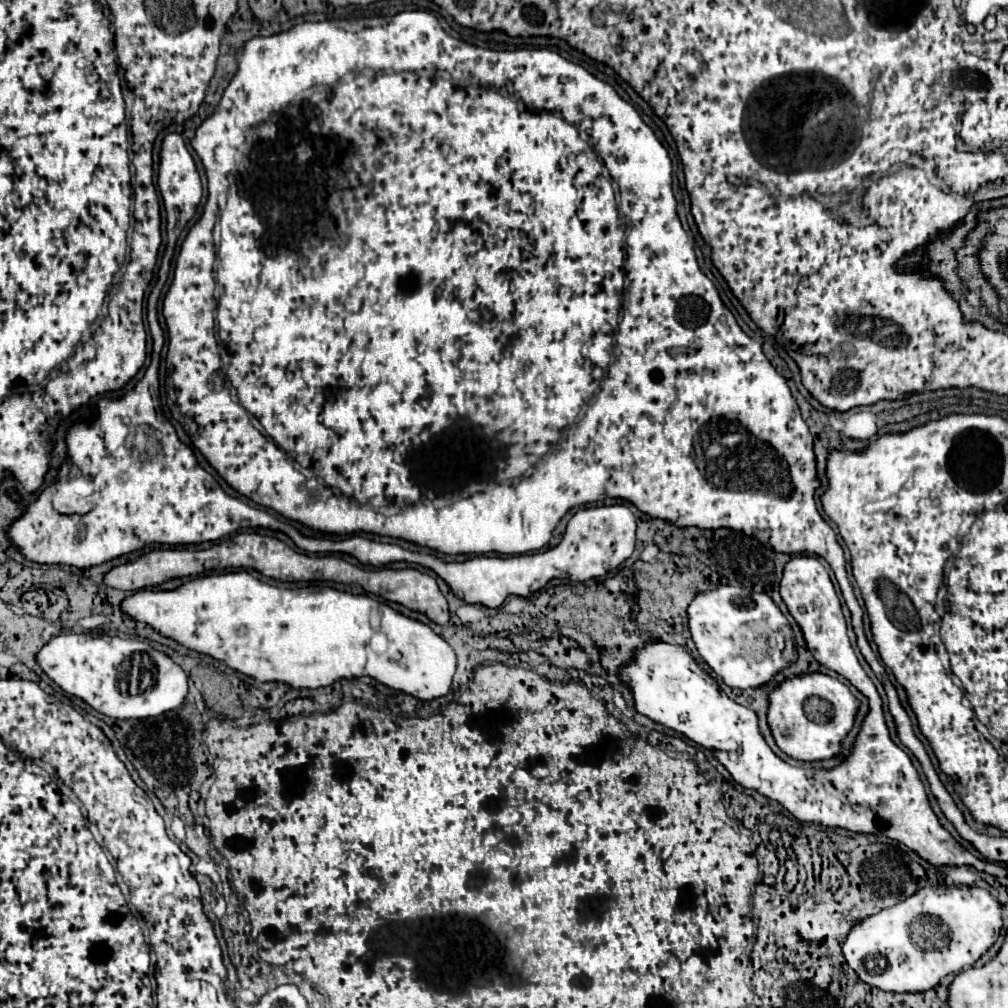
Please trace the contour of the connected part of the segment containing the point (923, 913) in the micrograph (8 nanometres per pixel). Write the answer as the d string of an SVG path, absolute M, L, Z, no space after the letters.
M926 886L904 902L858 922L842 944L842 952L862 982L886 992L916 994L932 990L952 972L970 968L998 940L1002 926L1002 904L988 890L974 886Z

